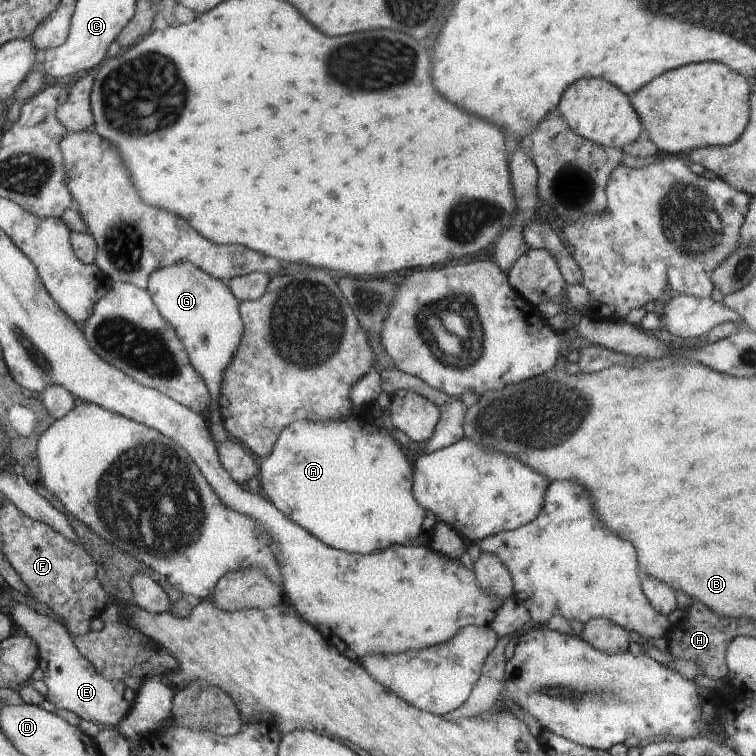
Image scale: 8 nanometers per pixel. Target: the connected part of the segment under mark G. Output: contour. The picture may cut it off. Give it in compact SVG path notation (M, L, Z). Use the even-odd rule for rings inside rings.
M178 263L155 270L150 275L147 291L162 318L178 335L192 368L204 379L209 395L212 399L219 400L226 369L239 349L244 332L243 320L239 313L239 300L231 293L226 282L206 274L192 263Z

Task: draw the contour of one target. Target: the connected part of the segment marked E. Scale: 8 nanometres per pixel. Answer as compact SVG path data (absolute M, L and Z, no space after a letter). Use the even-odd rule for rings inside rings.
M15 602L10 610L14 624L38 644L39 667L43 670L44 684L48 687L45 698L56 708L74 712L81 720L98 723L102 728L118 728L135 703L137 692L126 687L122 681L102 678L88 659L79 653L71 634L60 621L36 611L26 602Z

